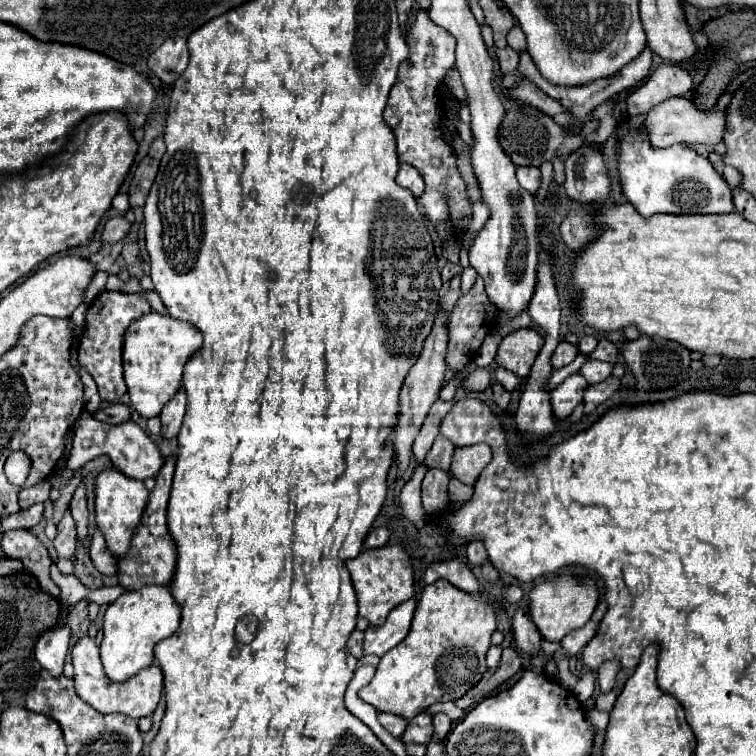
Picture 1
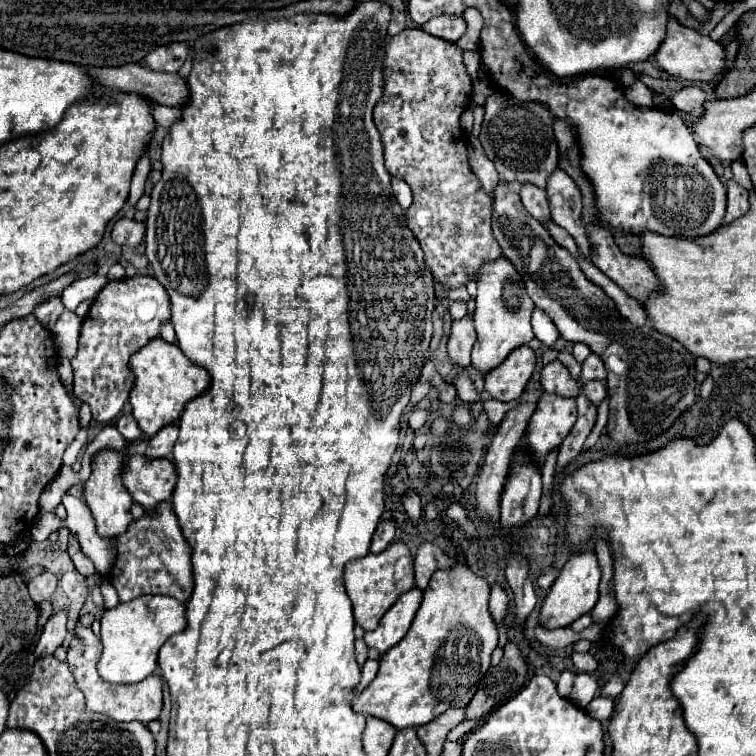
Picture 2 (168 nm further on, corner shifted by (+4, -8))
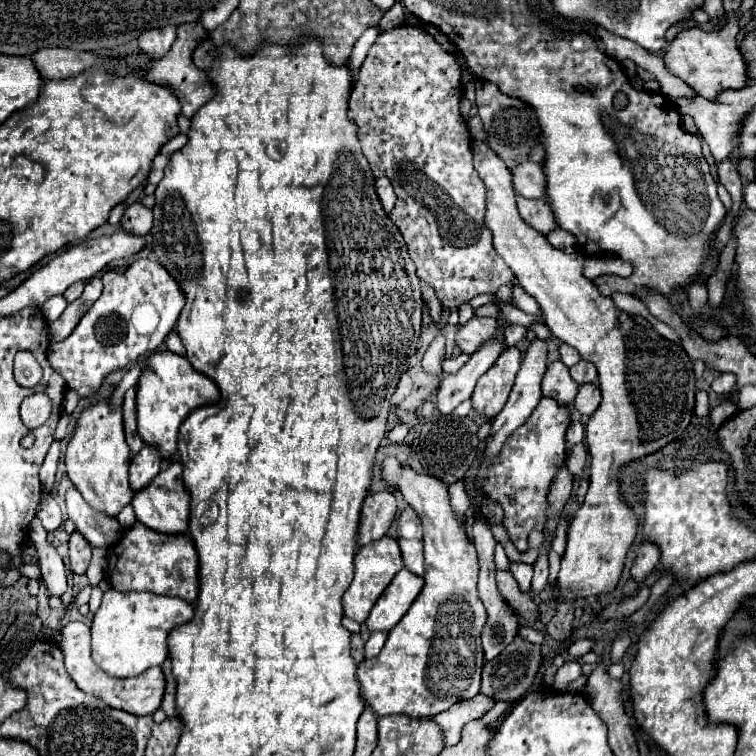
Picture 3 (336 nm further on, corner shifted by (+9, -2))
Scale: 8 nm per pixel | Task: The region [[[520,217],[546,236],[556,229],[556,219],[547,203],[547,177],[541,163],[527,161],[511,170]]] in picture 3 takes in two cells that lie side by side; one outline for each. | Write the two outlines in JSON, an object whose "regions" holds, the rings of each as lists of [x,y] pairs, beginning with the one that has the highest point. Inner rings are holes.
{"regions":[[[[529,160],[514,167],[511,173],[516,196],[546,200],[547,177],[543,164]]],[[[516,196],[516,202],[520,217],[531,225],[531,228],[538,229],[538,233],[546,236],[557,228],[555,214],[547,200]]]]}

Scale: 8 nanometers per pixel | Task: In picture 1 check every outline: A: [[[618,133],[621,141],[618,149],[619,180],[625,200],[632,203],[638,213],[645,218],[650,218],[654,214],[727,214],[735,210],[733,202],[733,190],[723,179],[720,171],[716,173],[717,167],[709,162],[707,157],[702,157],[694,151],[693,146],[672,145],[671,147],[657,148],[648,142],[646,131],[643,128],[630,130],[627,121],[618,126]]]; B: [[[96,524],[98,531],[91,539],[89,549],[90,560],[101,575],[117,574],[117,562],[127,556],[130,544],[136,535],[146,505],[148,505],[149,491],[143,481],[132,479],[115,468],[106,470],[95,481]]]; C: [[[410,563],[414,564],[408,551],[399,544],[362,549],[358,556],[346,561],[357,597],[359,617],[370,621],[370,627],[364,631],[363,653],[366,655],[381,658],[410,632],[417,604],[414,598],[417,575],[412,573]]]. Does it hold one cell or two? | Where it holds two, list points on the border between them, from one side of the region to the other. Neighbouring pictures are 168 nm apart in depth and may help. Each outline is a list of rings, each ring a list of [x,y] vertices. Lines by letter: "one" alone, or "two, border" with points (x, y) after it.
A: one
B: two, border (98, 530), (106, 548), (118, 560)
C: two, border (413, 597), (404, 600), (396, 606), (387, 615), (383, 623), (370, 625)

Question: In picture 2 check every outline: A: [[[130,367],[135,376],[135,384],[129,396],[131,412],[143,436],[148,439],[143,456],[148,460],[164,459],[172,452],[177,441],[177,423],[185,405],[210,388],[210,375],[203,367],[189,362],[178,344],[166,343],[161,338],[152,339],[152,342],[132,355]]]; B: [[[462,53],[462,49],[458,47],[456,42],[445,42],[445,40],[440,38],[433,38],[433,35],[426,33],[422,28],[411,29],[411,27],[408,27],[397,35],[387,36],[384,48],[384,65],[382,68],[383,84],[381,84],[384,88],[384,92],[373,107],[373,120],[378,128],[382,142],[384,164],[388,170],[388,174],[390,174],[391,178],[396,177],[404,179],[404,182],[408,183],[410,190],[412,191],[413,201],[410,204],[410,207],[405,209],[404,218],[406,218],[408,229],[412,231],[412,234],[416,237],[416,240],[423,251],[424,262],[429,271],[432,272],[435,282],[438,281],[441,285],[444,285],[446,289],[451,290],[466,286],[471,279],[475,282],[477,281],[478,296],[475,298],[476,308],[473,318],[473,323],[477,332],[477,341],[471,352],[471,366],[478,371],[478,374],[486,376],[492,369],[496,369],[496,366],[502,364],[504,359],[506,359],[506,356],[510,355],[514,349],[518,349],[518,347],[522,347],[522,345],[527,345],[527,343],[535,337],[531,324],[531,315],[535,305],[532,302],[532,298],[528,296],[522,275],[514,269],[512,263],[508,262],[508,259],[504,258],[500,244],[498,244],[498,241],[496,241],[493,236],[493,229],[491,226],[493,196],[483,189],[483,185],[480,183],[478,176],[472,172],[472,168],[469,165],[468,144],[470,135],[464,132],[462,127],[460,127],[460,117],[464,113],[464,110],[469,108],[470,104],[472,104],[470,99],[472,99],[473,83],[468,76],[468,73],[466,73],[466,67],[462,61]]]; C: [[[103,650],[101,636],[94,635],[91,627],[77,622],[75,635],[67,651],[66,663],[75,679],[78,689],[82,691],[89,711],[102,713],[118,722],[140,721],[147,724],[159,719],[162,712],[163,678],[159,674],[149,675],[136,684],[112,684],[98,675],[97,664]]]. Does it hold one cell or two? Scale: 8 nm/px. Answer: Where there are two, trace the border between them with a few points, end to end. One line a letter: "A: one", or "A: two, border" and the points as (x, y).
A: two, border (176, 424), (162, 426), (148, 439)
B: two, border (502, 256), (487, 262), (479, 270), (477, 280)
C: one

